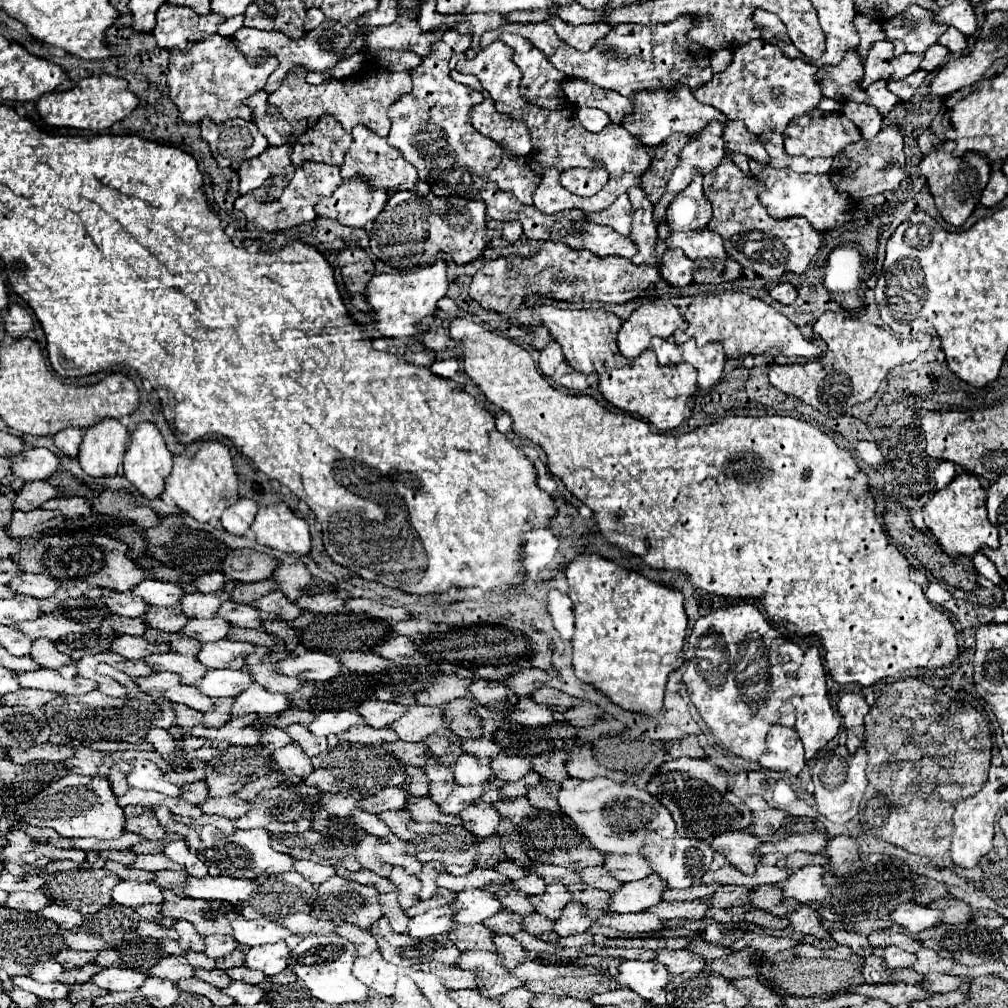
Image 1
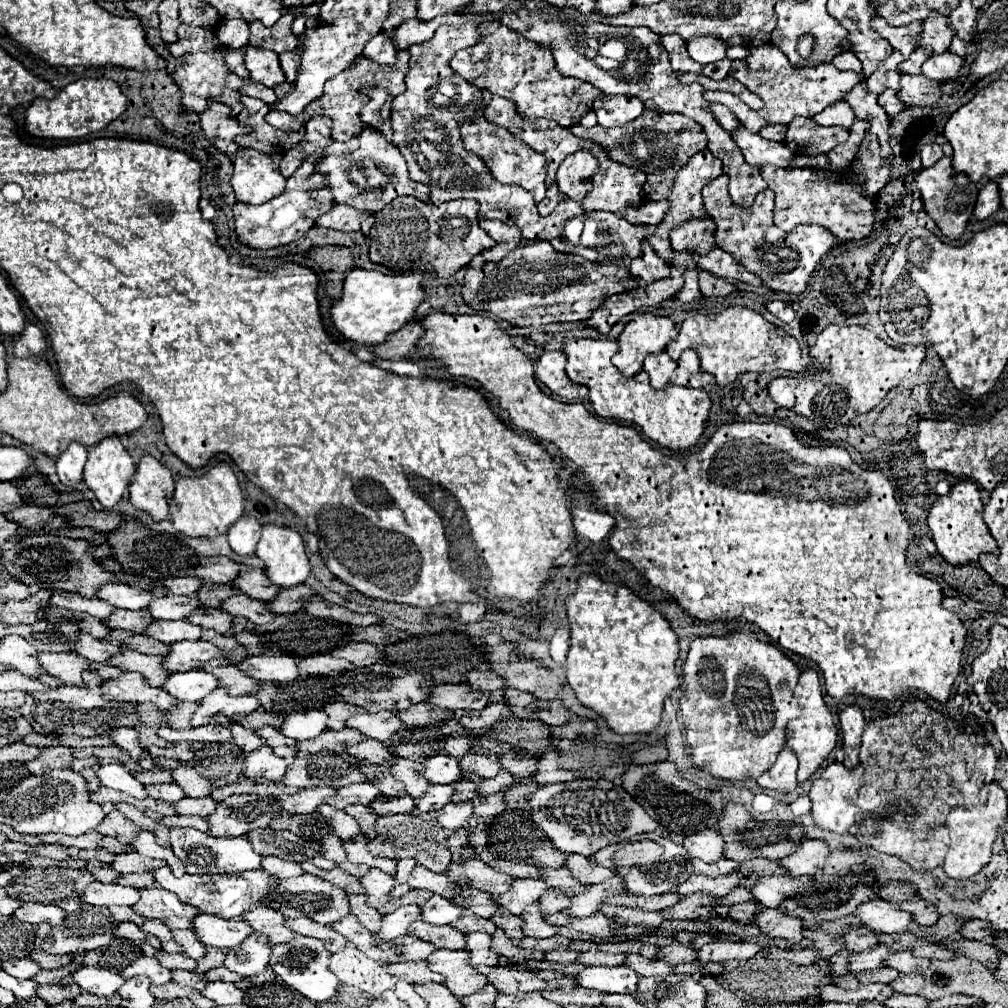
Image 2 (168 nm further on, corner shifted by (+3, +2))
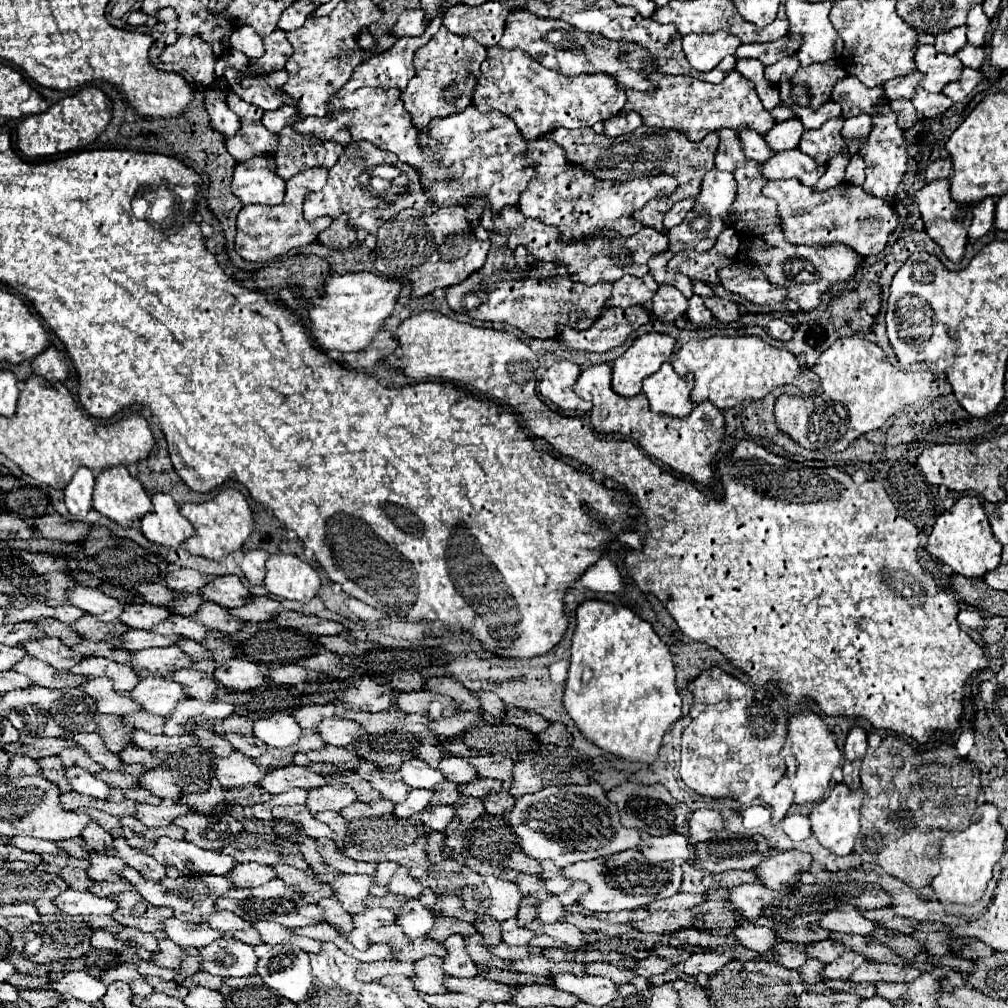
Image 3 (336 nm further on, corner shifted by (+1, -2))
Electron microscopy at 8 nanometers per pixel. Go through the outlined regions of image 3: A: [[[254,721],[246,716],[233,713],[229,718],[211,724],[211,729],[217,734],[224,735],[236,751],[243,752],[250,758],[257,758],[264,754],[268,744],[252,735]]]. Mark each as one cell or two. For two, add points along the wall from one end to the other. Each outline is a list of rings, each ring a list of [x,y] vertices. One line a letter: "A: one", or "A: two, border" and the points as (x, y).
A: two, border (224, 735), (228, 732), (251, 735)

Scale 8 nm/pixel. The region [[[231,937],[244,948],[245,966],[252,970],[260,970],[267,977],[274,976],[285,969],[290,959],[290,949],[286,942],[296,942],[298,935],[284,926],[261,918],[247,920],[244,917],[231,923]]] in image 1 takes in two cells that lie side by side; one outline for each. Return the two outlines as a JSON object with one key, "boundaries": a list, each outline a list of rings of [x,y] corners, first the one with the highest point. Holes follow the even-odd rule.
{"boundaries":[[[[244,917],[233,920],[231,923],[231,937],[239,942],[240,948],[261,946],[262,944],[274,944],[276,942],[296,942],[298,935],[284,926],[261,918],[247,920]]],[[[286,942],[262,944],[246,948],[245,966],[252,970],[260,970],[267,977],[274,976],[285,969],[290,959],[290,949]]]]}

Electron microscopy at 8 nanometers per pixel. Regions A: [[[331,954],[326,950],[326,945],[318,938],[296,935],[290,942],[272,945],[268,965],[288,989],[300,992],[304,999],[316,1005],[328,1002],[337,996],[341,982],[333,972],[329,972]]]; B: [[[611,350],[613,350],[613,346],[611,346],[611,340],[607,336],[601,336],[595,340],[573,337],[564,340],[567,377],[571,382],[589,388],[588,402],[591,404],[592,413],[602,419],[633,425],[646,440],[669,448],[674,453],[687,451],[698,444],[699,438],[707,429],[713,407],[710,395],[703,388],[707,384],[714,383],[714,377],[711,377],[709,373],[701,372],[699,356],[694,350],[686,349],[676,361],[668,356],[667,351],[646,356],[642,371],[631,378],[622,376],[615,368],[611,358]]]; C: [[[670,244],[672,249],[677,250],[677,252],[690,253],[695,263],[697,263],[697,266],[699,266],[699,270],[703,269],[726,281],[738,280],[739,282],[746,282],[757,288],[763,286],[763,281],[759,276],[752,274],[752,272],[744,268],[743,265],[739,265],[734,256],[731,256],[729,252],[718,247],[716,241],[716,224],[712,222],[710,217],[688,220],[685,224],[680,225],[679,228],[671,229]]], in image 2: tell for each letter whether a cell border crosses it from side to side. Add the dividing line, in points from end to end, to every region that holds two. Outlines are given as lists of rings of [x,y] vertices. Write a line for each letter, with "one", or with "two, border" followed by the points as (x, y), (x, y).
A: one
B: two, border (642, 371), (648, 375), (648, 382), (656, 389), (663, 389), (669, 384), (702, 389)
C: two, border (717, 247), (715, 246), (703, 255), (691, 254)

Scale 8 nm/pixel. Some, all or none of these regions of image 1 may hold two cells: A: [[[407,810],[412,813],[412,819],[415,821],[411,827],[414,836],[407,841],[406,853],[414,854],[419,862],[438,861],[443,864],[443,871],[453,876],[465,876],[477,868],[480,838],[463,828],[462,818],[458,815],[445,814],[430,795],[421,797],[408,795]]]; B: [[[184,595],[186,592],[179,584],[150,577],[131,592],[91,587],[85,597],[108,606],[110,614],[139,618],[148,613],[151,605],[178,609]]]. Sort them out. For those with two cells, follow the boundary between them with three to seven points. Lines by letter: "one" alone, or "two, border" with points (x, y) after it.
A: two, border (415, 821), (445, 822), (462, 825)
B: two, border (129, 593), (143, 597), (151, 604)

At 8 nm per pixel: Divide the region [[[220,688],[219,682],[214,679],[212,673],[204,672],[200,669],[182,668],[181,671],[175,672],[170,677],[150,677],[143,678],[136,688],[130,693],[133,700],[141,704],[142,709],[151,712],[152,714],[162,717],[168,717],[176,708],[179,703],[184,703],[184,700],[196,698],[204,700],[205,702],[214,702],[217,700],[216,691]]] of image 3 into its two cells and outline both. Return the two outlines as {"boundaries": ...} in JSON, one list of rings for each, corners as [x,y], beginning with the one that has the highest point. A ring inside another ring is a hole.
{"boundaries":[[[[182,668],[170,676],[185,685],[185,689],[190,698],[204,700],[205,702],[214,702],[217,700],[216,691],[220,688],[219,682],[214,679],[212,673],[204,672],[200,669]]],[[[171,677],[143,678],[130,693],[133,700],[141,704],[142,709],[152,714],[168,717],[179,703],[184,703],[190,696],[185,685]]]]}

